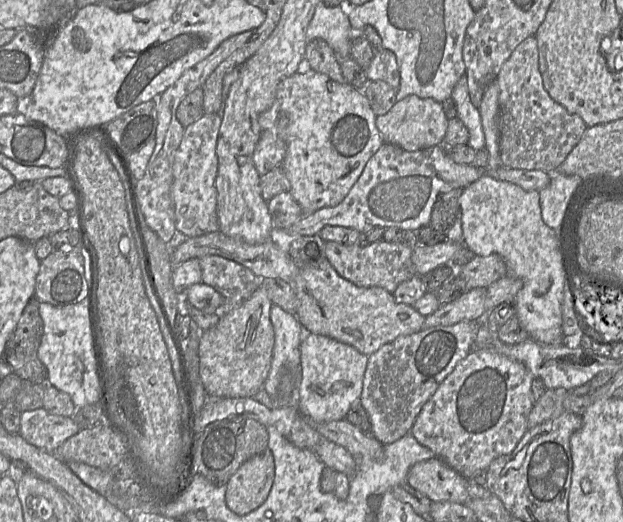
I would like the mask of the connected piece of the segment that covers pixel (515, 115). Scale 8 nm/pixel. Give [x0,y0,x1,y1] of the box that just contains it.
[496,36,587,173]

